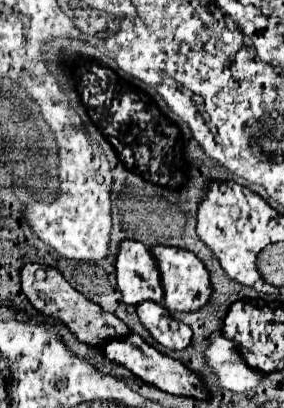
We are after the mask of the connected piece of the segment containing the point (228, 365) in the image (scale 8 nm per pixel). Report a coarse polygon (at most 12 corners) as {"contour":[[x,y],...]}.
{"contour":[[215,340],[205,350],[219,384],[251,392],[263,372],[247,366],[237,344]]}

